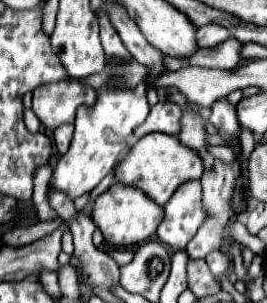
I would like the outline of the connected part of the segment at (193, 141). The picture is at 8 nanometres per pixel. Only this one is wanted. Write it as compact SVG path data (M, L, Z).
M186 106L186 108L184 108L184 116L182 116L182 130L180 130L178 138L180 138L180 142L182 142L182 144L186 144L186 146L194 148L196 152L200 152L200 156L204 158L204 166L206 166L206 168L210 168L210 166L212 166L212 160L214 160L214 158L204 150L204 146L206 146L206 132L204 132L204 124L202 124L200 116L198 116L198 114L194 114L194 112L190 110L190 106Z

